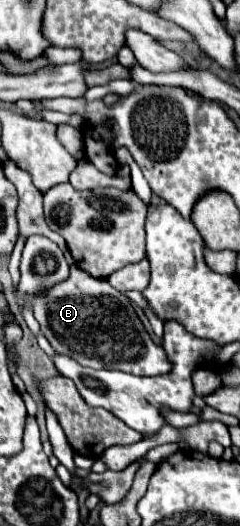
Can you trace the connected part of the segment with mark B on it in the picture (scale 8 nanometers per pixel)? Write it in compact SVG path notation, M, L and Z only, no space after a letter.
M71 265L67 281L33 297L33 315L51 347L91 369L117 369L133 375L161 375L171 371L165 351L155 345L131 307L131 301L107 281L95 279Z

